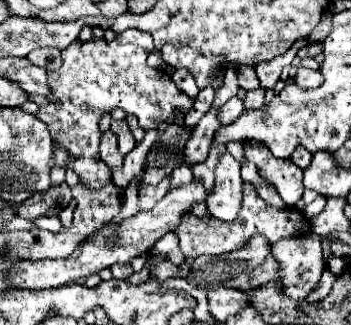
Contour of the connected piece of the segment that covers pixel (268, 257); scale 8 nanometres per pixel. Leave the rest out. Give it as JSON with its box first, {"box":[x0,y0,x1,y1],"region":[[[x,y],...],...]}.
{"box":[190,236,278,290],"region":[[[254,236],[254,240],[250,240],[250,244],[246,244],[246,248],[240,248],[238,252],[230,252],[220,258],[210,258],[210,256],[196,258],[191,264],[190,271],[192,271],[192,286],[202,290],[220,288],[220,286],[250,290],[274,280],[274,276],[278,274],[278,262],[272,258],[270,244],[266,244],[262,236]]]}

